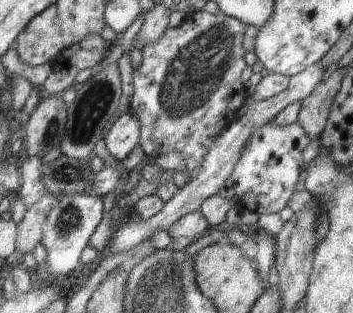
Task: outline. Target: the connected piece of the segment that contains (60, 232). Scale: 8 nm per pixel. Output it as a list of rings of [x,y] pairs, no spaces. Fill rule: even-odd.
[[[90,194],[61,195],[48,213],[44,225],[44,235],[41,242],[46,249],[47,257],[44,280],[67,282],[66,275],[73,276],[73,271],[79,265],[80,255],[88,240],[102,219],[104,205],[102,198]],[[64,276],[64,280],[63,280]]]

